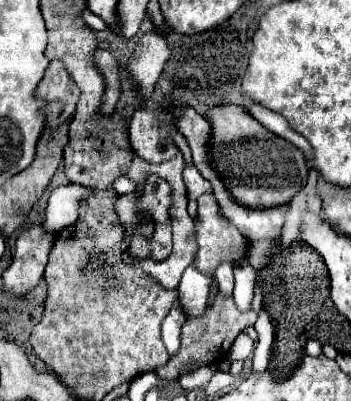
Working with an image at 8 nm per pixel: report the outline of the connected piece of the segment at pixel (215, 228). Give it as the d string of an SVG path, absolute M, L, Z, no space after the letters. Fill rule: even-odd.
M205 192L197 199L197 217L194 219L195 240L199 244L197 248L197 260L193 260L193 264L197 268L201 268L203 272L211 272L215 274L215 268L221 262L237 262L241 258L245 258L247 254L247 240L241 236L241 232L235 228L235 224L231 224L225 216L219 214L219 206L217 200L213 196L213 192Z

